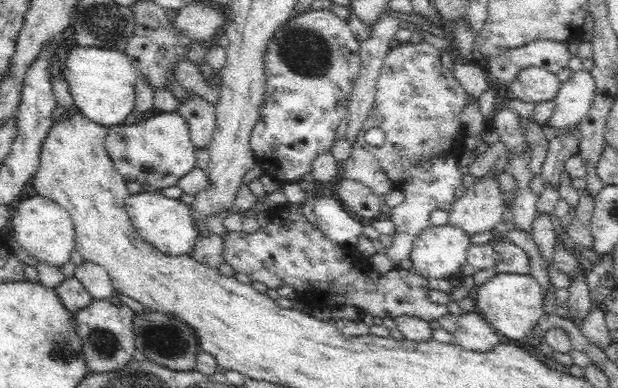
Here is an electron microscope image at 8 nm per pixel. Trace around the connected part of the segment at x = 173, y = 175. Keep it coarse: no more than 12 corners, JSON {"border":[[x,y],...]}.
{"border":[[153,111],[107,127],[117,174],[154,189],[196,167],[188,123]]}

